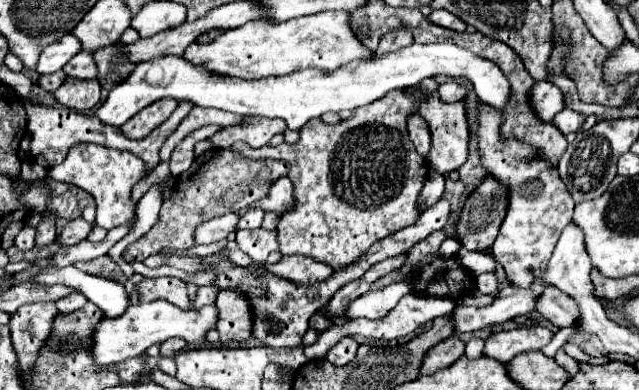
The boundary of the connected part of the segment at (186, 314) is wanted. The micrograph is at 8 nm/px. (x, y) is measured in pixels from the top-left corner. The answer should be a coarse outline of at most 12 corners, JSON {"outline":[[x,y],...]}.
{"outline":[[131,305],[93,335],[101,367],[181,337],[191,347],[217,327],[217,307]]}

